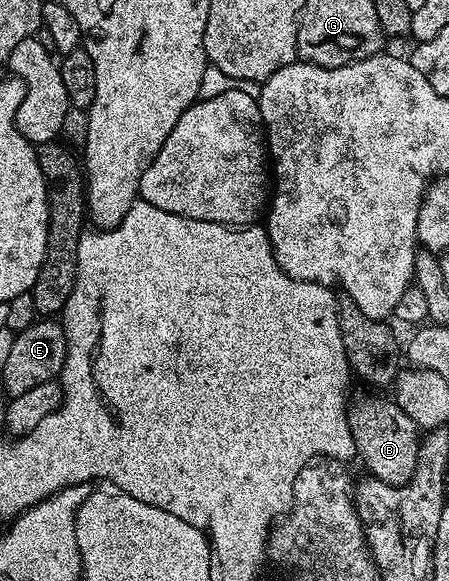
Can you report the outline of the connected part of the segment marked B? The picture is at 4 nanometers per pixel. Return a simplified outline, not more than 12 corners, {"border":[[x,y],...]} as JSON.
{"border":[[389,397],[349,403],[369,477],[412,480],[420,428]]}

